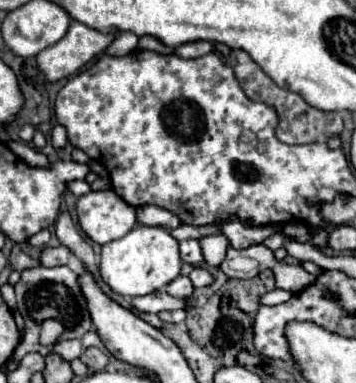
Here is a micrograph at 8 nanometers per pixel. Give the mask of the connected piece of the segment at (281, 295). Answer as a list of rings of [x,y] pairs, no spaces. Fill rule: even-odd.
[[[273,290],[273,292],[267,292],[259,298],[259,304],[267,304],[267,306],[275,306],[275,304],[283,304],[291,298],[293,294],[287,292],[287,290]]]

